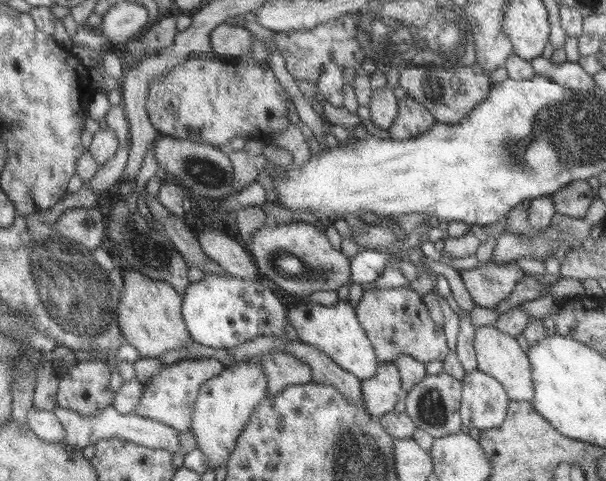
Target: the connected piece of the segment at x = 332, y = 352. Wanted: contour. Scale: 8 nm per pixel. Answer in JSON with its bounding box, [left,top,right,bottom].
[288,300,379,381]

